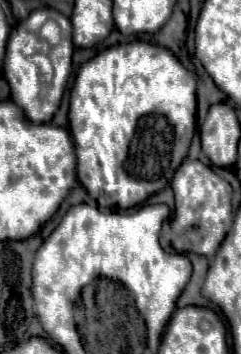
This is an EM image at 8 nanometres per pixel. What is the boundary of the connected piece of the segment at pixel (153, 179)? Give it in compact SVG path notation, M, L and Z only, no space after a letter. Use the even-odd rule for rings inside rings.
M140 40L102 50L80 66L70 90L68 118L80 184L100 208L132 208L148 196L164 190L178 164L182 164L188 154L194 130L197 130L196 109L196 78L170 50Z

